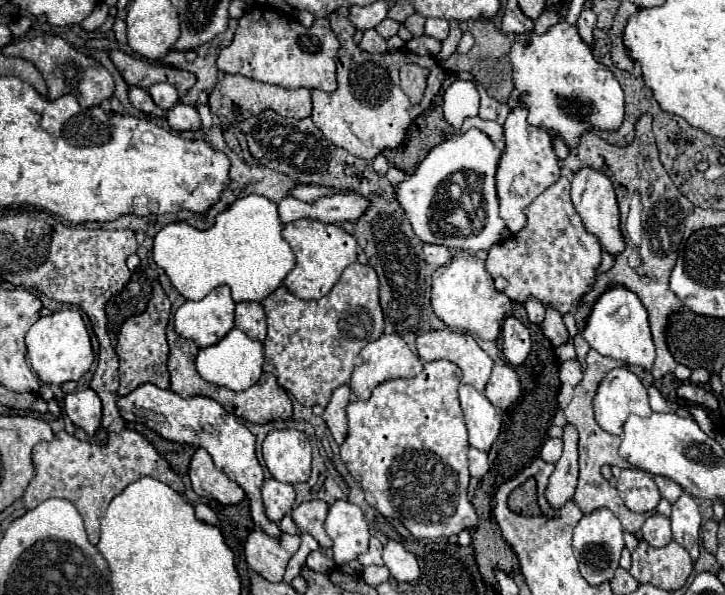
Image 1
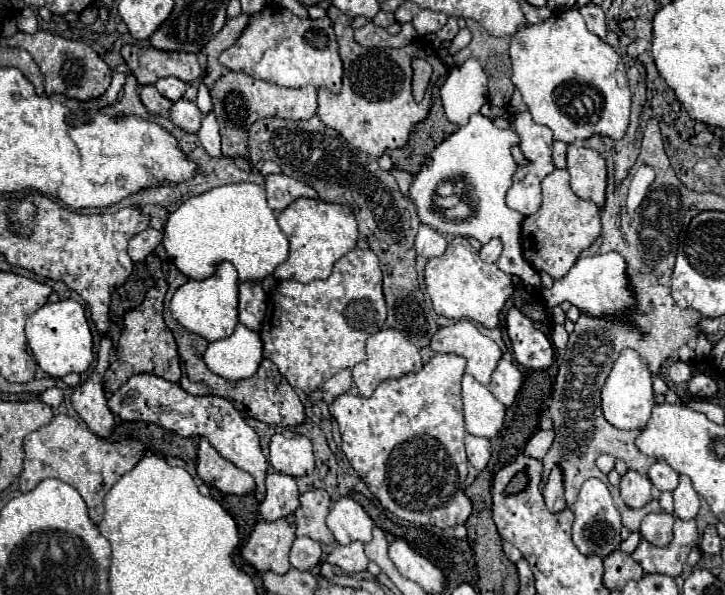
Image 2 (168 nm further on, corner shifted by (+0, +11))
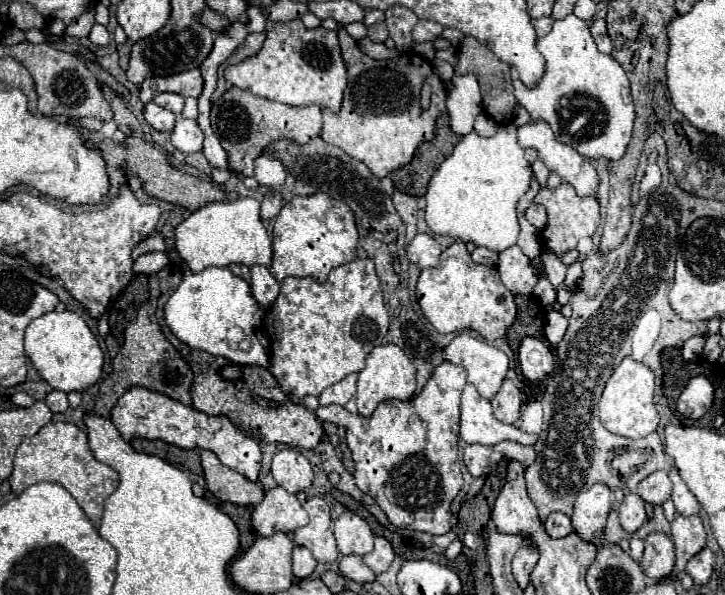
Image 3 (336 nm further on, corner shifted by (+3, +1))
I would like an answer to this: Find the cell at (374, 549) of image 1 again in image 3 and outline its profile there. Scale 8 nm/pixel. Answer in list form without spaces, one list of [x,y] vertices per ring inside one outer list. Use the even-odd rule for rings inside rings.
[[[376,538],[374,540],[374,550],[364,556],[364,564],[370,570],[374,570],[376,574],[382,574],[384,570],[388,570],[392,558],[394,558],[394,550],[392,550],[390,542],[386,538]]]

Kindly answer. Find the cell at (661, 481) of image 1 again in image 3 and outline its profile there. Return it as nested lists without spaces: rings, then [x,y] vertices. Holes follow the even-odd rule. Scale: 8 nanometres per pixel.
[[[654,472],[646,476],[638,484],[636,494],[650,504],[664,504],[672,494],[672,482],[668,478],[668,472]]]

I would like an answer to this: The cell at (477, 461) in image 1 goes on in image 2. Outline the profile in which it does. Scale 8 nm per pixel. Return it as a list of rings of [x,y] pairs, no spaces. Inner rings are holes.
[[[467,434],[465,436],[465,446],[467,446],[467,458],[475,470],[483,470],[491,458],[491,444],[489,438],[477,438]]]

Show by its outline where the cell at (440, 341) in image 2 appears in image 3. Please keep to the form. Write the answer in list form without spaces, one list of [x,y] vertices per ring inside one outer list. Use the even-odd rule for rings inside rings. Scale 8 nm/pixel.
[[[462,332],[458,334],[446,348],[444,360],[466,368],[468,382],[476,386],[482,398],[492,398],[508,370],[508,356],[490,346],[484,340],[476,340],[472,334]]]

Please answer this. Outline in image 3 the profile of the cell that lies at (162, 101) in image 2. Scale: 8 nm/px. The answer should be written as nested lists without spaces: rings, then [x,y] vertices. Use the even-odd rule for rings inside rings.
[[[148,102],[144,106],[144,120],[154,128],[154,130],[162,130],[162,132],[172,132],[176,116],[172,112],[168,112],[166,108],[158,106],[156,102]]]

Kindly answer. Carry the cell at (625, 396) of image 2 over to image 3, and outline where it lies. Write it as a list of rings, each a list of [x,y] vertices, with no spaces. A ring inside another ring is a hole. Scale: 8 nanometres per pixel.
[[[624,358],[622,364],[614,370],[610,380],[606,382],[606,388],[602,392],[602,398],[598,403],[599,419],[602,420],[604,428],[612,434],[624,436],[624,438],[644,438],[650,432],[658,428],[660,416],[654,406],[654,374],[644,364]]]

